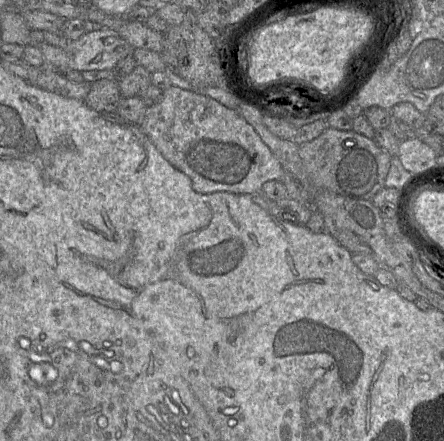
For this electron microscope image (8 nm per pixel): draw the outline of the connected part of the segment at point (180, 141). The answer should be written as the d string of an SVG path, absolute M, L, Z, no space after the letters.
M171 85L157 103L147 107L140 127L162 156L190 178L198 193L255 193L262 192L267 181L282 181L285 171L280 161L255 129L235 109L198 90Z

